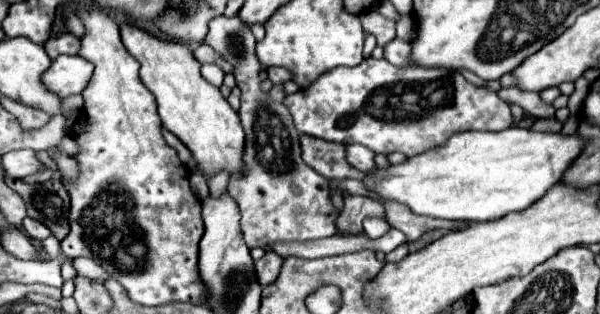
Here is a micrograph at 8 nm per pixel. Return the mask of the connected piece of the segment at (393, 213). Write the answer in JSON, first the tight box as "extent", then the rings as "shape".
{"extent":[383,202,467,242],"shape":[[[383,202],[387,210],[387,222],[391,228],[399,228],[405,232],[405,236],[415,242],[419,240],[425,232],[435,230],[435,228],[465,228],[467,222],[451,222],[451,220],[435,220],[429,216],[417,216],[413,214],[407,206],[397,204],[397,202]]]}

